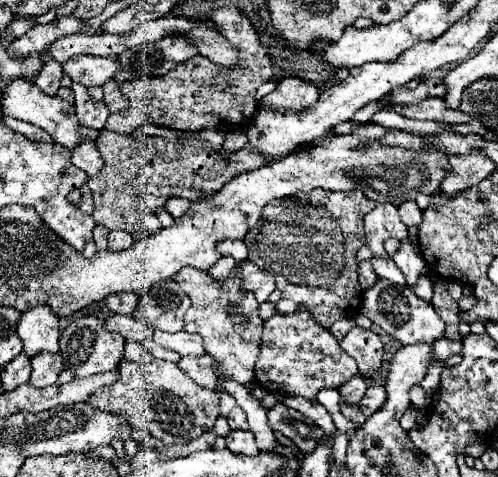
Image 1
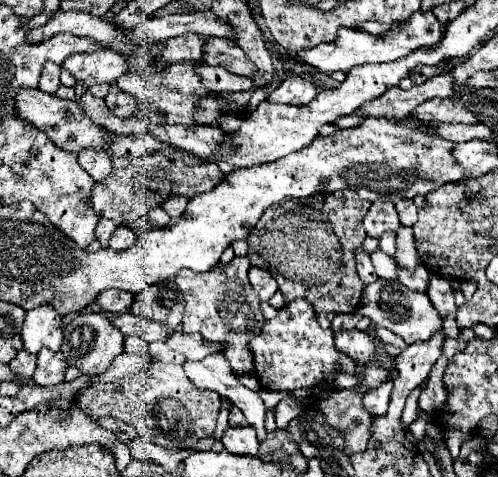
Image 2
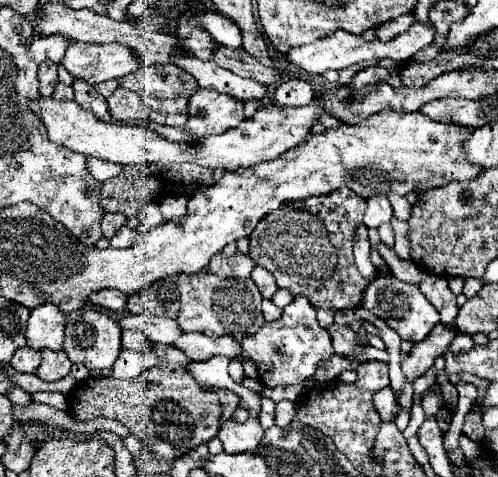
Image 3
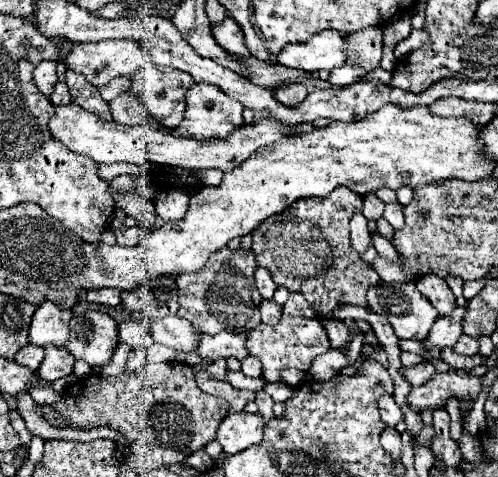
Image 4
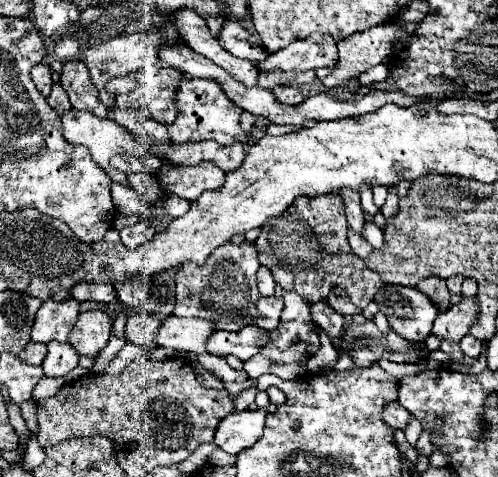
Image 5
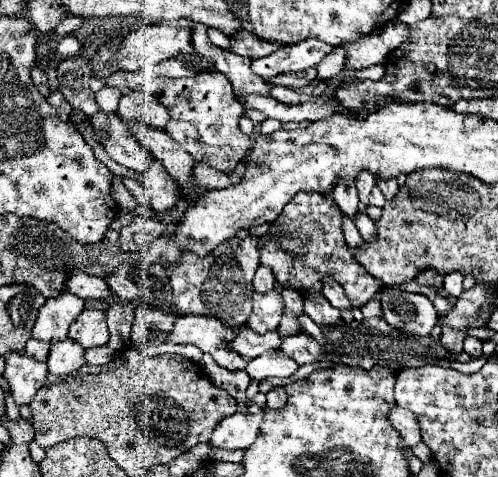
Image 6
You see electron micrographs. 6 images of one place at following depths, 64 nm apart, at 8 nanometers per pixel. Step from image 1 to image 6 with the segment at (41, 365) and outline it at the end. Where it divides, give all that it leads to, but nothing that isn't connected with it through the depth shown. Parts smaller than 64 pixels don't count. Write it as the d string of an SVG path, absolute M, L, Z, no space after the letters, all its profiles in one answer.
M68 338L62 342L50 342L50 356L46 364L50 374L68 376L84 366L84 350L80 348L80 344L74 344Z

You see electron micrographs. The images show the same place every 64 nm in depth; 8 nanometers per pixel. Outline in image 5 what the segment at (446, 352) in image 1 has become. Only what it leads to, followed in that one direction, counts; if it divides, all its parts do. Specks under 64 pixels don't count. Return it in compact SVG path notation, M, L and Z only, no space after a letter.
M464 336L464 338L460 340L460 350L462 350L466 356L470 356L470 358L478 358L480 348L482 348L482 342L476 340L474 336Z

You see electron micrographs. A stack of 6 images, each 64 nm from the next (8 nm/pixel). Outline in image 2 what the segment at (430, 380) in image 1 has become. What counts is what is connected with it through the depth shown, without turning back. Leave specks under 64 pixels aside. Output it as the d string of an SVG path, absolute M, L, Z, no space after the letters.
M426 379L419 387L414 389L406 400L406 404L401 416L401 426L403 429L408 428L410 424L417 418L418 414L418 398L420 391L423 390L428 384Z

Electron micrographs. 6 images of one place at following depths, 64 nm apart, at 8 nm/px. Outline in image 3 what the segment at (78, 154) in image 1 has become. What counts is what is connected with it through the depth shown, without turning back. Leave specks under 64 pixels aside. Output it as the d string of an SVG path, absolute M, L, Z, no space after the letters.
M86 158L86 164L88 164L88 172L90 172L98 182L106 182L108 178L116 176L116 174L122 170L120 164L112 164L112 162L106 162L106 160Z

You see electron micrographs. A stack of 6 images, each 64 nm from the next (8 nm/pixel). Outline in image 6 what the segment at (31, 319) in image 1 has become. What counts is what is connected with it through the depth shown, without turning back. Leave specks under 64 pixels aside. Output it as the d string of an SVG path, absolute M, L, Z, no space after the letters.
M62 292L56 298L48 298L38 312L32 338L44 342L68 338L68 328L82 310L84 310L84 300L80 300L70 292Z

